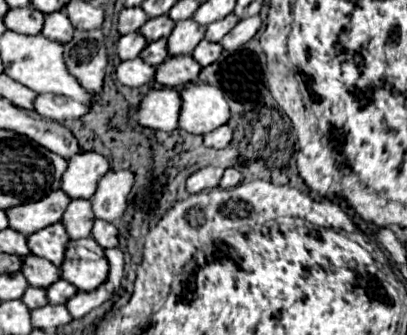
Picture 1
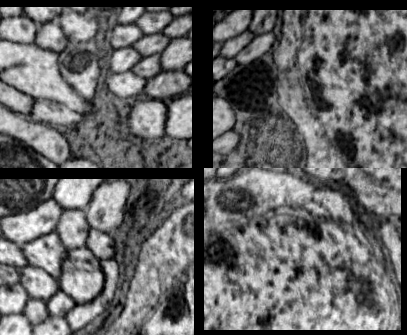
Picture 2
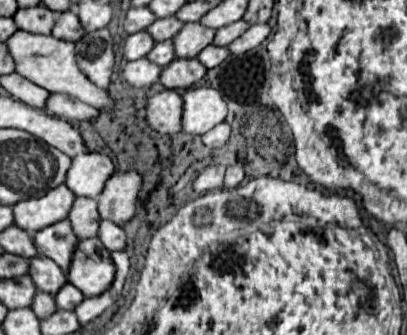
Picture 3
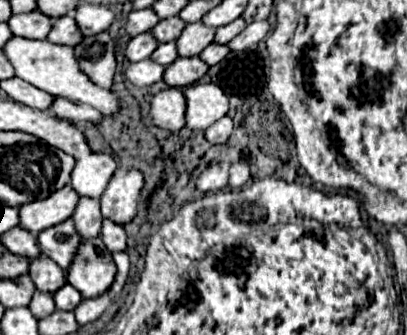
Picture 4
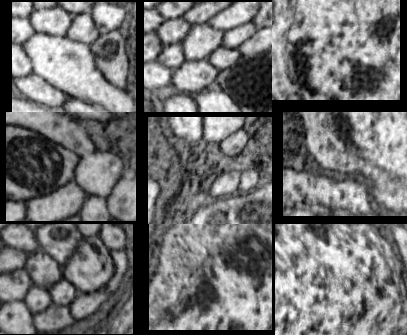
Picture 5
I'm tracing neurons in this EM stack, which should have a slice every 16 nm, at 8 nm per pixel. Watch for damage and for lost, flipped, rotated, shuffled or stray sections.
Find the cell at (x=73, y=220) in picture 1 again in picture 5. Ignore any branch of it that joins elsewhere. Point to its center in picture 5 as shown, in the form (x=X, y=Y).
(x=94, y=214)

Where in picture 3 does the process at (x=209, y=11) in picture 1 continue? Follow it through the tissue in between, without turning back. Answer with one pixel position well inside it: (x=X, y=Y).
(x=228, y=12)

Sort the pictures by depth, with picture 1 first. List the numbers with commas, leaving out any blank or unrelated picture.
1, 2, 3, 4, 5

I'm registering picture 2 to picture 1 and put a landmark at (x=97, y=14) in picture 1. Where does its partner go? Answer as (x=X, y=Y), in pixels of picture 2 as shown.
(x=88, y=27)

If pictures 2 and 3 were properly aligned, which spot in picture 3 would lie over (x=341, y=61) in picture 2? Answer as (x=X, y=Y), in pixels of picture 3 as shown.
(x=334, y=54)

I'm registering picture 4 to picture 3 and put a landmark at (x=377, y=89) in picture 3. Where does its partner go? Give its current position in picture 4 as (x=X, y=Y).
(x=378, y=87)

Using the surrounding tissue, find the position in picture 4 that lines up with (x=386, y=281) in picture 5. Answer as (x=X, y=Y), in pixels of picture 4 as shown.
(x=377, y=287)

